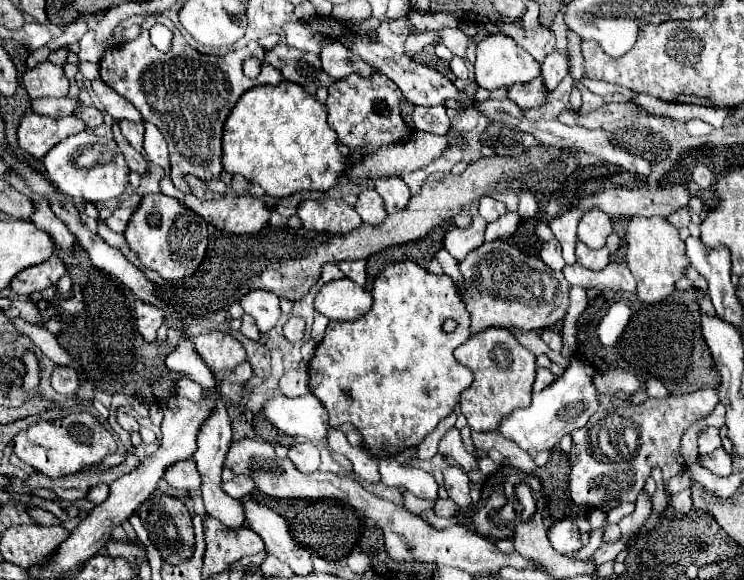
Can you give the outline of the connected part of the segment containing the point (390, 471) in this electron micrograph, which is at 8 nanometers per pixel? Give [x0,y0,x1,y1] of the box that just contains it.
[380,459,438,499]

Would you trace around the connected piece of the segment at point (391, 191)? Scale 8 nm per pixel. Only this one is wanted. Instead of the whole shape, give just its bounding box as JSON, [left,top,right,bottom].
[374,177,410,213]

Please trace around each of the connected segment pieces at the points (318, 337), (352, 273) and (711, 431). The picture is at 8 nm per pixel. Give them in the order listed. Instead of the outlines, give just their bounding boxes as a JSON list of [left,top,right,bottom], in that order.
[[310,313,328,343],[338,261,366,285],[698,427,722,455]]

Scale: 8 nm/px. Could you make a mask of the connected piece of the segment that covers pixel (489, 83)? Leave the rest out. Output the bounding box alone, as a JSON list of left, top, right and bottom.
[476,35,540,89]

